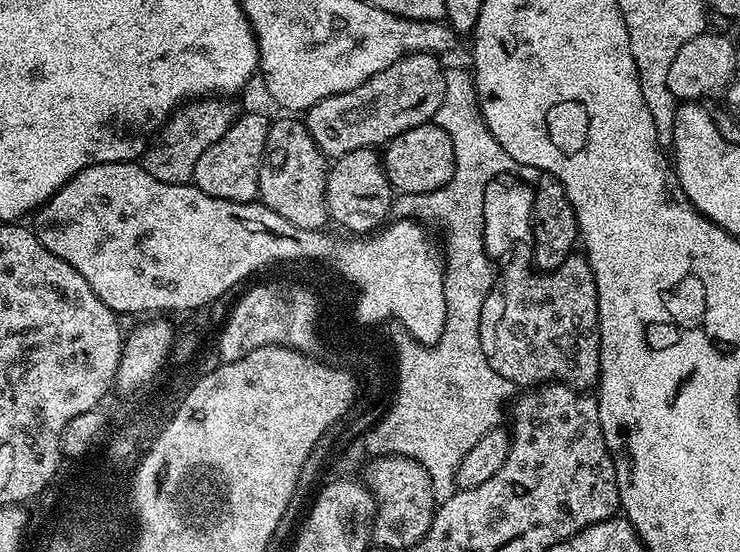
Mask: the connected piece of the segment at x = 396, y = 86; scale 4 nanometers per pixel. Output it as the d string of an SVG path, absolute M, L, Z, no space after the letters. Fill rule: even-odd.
M412 52L362 82L362 86L322 98L302 120L310 138L314 138L325 157L335 158L350 150L375 149L414 126L429 123L444 97L445 69L440 68L440 59L431 52Z

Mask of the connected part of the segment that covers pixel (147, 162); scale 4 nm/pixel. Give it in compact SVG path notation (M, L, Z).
M200 98L175 109L168 123L159 129L156 145L149 147L142 157L142 167L154 178L171 184L186 184L192 180L198 158L235 122L238 109L224 98Z

